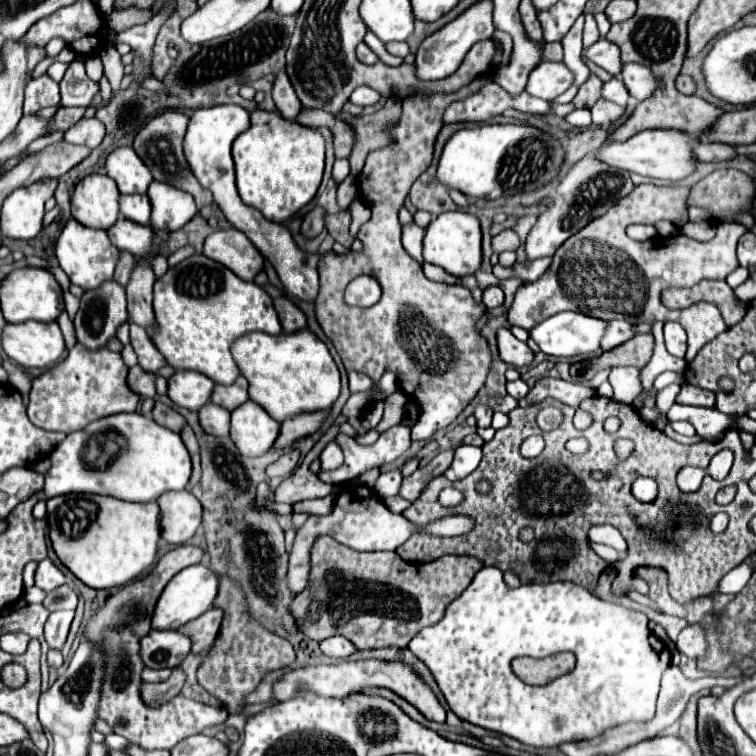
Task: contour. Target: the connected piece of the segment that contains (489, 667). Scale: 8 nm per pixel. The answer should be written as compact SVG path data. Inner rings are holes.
M485 566L477 572L467 590L447 606L441 622L423 628L409 642L409 648L413 656L431 670L449 708L459 718L535 748L555 748L565 742L597 738L607 728L625 722L649 722L655 716L659 682L663 670L671 664L671 654L667 646L649 632L647 622L643 612L605 602L573 582L509 588L501 570ZM559 652L573 652L577 666L573 672L547 686L529 686L511 670L513 658L545 658Z

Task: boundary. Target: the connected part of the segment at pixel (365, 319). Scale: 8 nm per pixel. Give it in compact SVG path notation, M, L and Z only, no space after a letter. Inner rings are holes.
M479 76L469 86L461 88L459 92L453 92L447 96L437 94L437 96L427 96L427 98L411 98L411 100L407 98L403 102L401 120L397 126L391 128L393 144L369 152L365 168L357 178L359 200L371 208L371 218L361 226L357 234L357 238L363 240L363 250L347 252L347 254L327 254L319 262L321 290L317 298L317 320L323 332L335 344L347 372L355 370L355 372L367 374L373 382L379 382L379 378L387 370L397 376L397 382L401 390L407 394L407 398L419 404L419 418L411 430L411 440L429 440L437 430L447 428L483 388L485 378L491 368L491 354L483 354L483 344L467 344L467 292L465 288L447 286L447 284L431 282L425 278L421 264L415 258L411 258L401 244L401 224L397 218L397 212L403 206L413 182L419 178L421 172L429 168L433 160L433 146L435 146L439 130L443 128L445 108L455 100L463 100L479 92L481 84L485 82L487 78ZM361 274L373 276L383 290L381 300L373 308L347 306L343 300L343 292L347 284Z

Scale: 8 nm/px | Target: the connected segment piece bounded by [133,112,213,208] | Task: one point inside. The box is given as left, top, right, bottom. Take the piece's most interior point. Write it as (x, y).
(159, 143)

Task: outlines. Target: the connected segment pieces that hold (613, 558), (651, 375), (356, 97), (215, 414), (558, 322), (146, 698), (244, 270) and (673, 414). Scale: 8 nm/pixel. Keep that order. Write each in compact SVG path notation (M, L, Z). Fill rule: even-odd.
M590 543L594 552L609 564L613 564L618 561L619 555L616 550L605 545Z
M655 322L655 331L652 331L652 334L655 338L653 358L651 358L651 362L641 370L641 376L639 376L639 378L641 378L641 386L643 386L645 390L649 390L649 388L653 386L655 378L657 378L661 372L673 370L673 372L683 374L685 364L687 364L683 358L675 358L675 356L671 356L671 354L667 352L663 336L663 322Z
M357 88L353 94L351 94L351 102L357 104L357 106L371 106L371 104L377 104L381 98L379 92L371 90L371 88Z
M207 402L199 408L199 422L205 432L217 436L229 436L229 410Z
M559 312L529 332L541 352L557 358L571 358L577 354L597 352L601 348L605 328L605 320L591 318L581 312Z
M173 668L173 674L167 682L161 684L141 684L139 692L141 692L141 700L149 706L149 708L157 708L165 702L169 702L173 696L179 694L179 690L183 688L185 682L185 674L179 668Z
M237 228L213 230L205 240L203 254L233 270L241 280L253 280L263 270L263 256Z
M675 403L667 412L667 418L671 422L675 420L687 420L697 430L697 436L701 436L707 442L717 442L717 434L721 434L725 428L729 428L731 418L717 412L715 408L701 408L701 406L681 406Z

